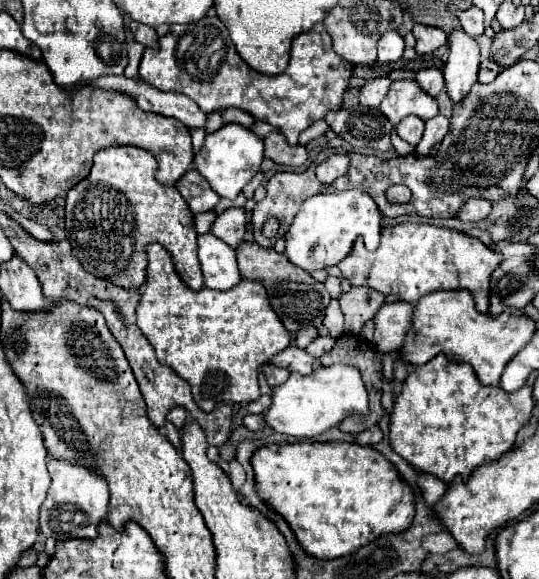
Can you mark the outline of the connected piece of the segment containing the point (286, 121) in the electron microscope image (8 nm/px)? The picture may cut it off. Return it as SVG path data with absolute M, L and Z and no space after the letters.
M202 17L200 21L190 23L190 25L172 25L170 31L164 37L160 37L160 47L158 49L146 47L142 61L140 61L140 79L154 85L156 89L188 95L204 113L212 113L224 107L238 107L250 113L254 119L266 121L272 127L276 127L290 145L298 143L298 135L306 127L322 119L328 111L336 111L340 107L342 95L348 87L350 77L352 77L352 65L334 53L330 35L326 33L322 23L316 23L312 31L300 33L294 39L292 49L290 49L290 63L286 71L280 75L272 75L272 77L256 73L252 67L248 67L240 59L224 23L218 17Z

